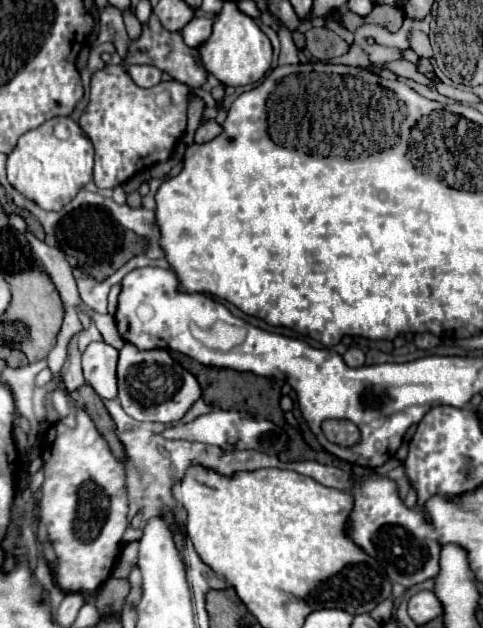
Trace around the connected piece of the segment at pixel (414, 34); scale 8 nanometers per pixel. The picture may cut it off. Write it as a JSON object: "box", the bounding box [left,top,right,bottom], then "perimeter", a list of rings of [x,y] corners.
{"box":[408,29,434,59],"perimeter":[[[410,29],[410,31],[408,31],[408,43],[410,43],[410,49],[412,49],[418,57],[426,57],[426,59],[432,59],[432,57],[434,57],[426,33],[416,31],[416,29]]]}

